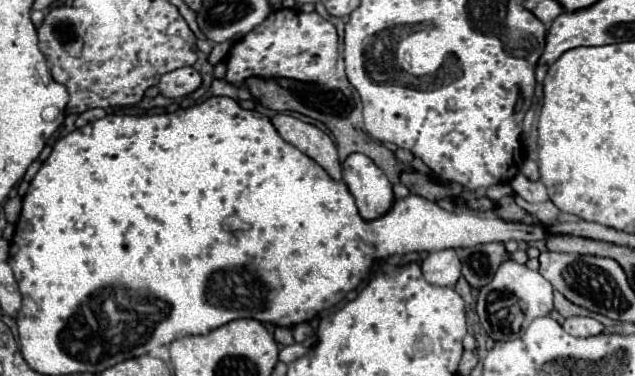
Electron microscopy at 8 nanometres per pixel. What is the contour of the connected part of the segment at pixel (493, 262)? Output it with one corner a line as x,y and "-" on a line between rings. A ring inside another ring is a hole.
484,243
458,249
458,257
462,261
462,275
476,289
484,287
494,277
494,271
502,259
514,259
514,255
506,255
502,243

